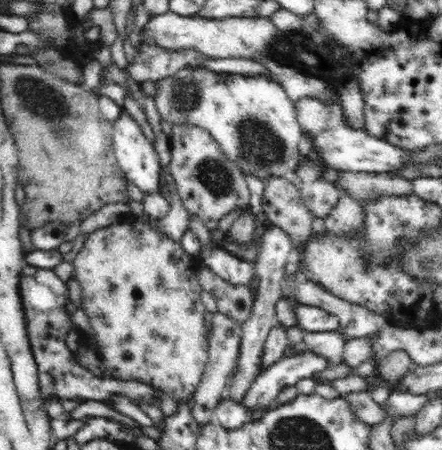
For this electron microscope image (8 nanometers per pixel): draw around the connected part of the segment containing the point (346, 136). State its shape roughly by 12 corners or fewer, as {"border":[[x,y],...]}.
{"border":[[297,99],[312,154],[338,172],[402,170],[412,151],[347,125],[341,101]]}

